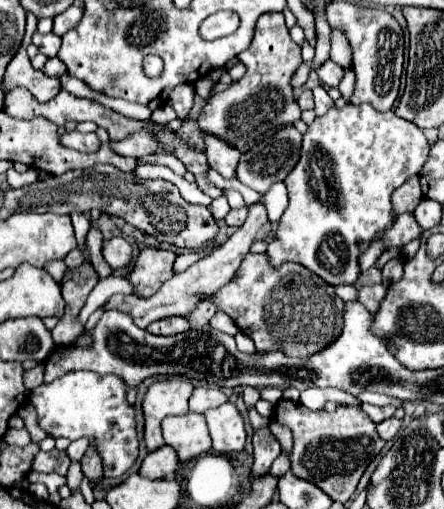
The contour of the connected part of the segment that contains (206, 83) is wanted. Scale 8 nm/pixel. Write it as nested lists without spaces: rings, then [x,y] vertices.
[[[201,77],[194,83],[195,92],[205,100],[210,96],[212,86],[213,81],[208,77]]]

